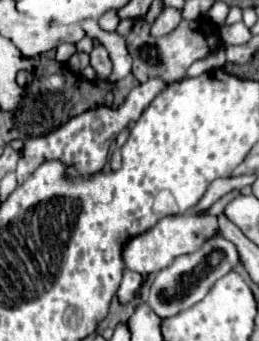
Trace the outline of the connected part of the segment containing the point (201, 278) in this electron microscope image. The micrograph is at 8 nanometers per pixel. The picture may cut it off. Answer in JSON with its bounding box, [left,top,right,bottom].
[146,232,240,318]

